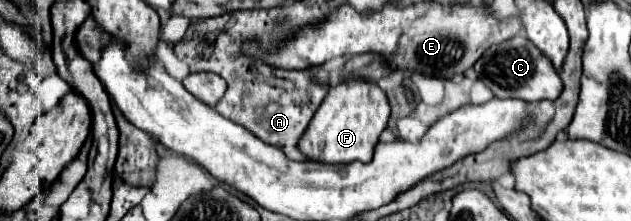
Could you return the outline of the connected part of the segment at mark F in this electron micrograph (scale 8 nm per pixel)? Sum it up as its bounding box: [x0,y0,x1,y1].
[299,79,389,163]

